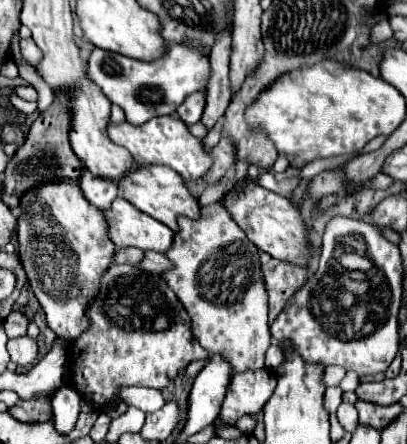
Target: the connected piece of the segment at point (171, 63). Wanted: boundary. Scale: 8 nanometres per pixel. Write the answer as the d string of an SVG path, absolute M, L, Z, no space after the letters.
M196 39L168 43L164 55L154 61L140 61L104 49L94 49L88 59L88 77L112 103L124 109L126 121L132 125L142 125L158 115L172 115L188 95L206 89L210 71L206 47Z

